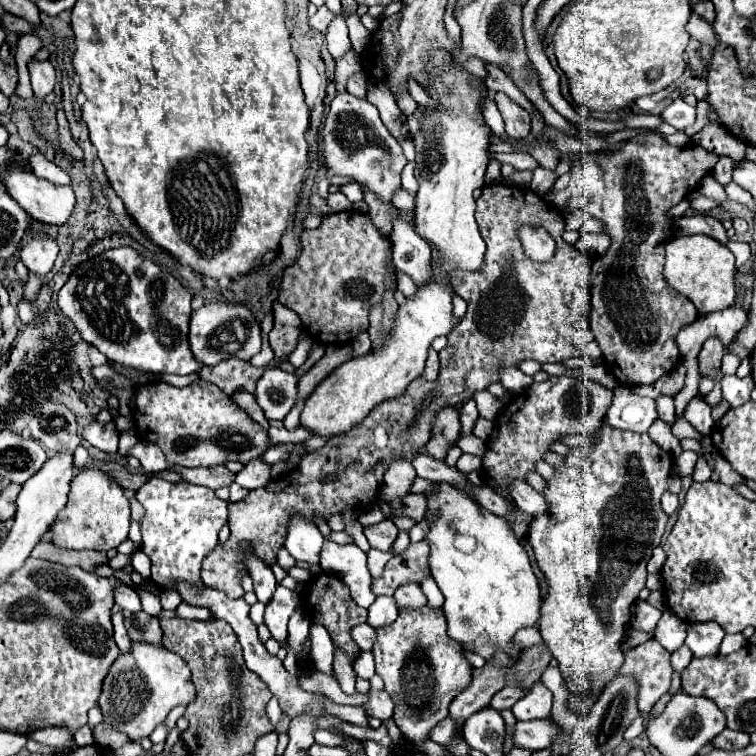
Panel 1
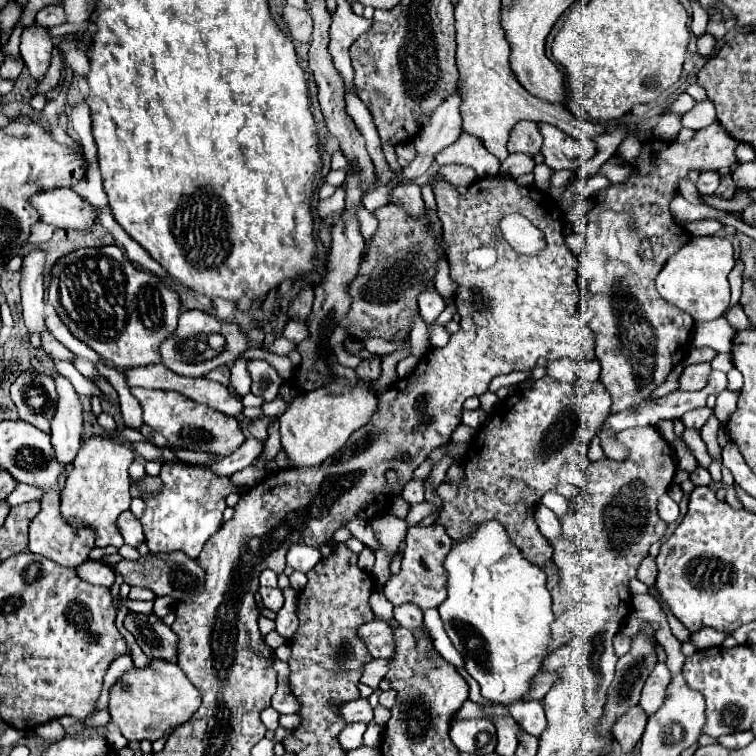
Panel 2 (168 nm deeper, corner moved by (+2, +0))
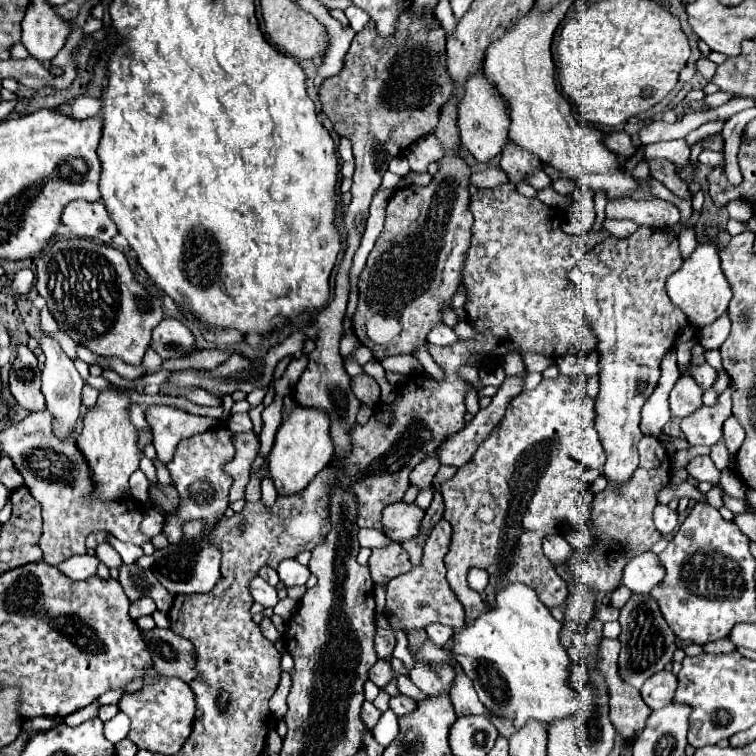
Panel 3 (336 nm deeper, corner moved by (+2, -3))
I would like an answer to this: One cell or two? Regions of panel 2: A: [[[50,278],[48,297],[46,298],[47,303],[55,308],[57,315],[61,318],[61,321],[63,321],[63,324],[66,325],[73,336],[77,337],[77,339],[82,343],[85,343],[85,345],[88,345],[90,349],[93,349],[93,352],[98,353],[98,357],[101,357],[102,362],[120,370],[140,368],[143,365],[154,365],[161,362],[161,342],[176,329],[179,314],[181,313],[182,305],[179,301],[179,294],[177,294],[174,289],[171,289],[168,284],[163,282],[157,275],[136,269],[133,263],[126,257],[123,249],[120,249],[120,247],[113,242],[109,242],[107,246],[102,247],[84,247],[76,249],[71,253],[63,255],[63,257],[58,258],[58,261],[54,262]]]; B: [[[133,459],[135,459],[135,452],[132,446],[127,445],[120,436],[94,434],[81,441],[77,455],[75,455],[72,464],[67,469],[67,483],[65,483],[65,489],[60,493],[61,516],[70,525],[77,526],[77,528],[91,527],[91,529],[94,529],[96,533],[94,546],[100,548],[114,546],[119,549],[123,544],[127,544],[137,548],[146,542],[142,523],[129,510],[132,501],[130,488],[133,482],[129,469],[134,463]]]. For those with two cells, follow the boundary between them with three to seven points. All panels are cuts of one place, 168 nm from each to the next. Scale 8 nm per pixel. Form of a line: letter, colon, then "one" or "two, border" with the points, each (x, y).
A: one
B: two, border (128, 510), (124, 510), (115, 522), (116, 529), (125, 543)

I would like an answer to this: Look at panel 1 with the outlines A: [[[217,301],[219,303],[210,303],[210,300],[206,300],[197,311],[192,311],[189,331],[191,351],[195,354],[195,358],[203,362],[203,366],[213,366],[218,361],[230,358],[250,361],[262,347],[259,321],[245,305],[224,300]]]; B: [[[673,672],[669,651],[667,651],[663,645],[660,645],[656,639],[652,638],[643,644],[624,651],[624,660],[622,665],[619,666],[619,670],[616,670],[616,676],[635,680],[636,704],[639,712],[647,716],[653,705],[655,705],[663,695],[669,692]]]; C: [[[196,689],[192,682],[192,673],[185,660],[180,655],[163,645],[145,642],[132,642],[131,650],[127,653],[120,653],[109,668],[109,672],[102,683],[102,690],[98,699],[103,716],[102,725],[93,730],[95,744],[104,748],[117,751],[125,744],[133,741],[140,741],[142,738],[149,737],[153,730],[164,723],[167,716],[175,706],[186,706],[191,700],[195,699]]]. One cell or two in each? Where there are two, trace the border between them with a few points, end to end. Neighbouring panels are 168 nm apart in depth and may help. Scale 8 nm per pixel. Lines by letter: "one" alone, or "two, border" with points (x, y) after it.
A: one
B: one
C: two, border (102, 725), (124, 732), (132, 739)

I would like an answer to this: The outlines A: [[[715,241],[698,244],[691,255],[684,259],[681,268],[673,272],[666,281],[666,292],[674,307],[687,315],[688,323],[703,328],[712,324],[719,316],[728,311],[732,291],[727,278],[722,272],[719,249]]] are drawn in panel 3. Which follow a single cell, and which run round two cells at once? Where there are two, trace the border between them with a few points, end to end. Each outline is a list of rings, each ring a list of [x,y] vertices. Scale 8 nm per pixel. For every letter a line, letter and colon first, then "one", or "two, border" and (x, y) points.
A: one

